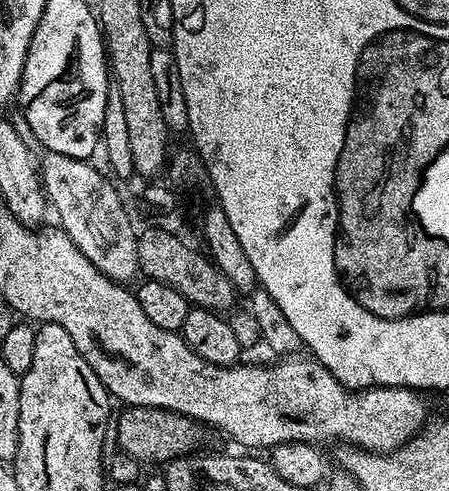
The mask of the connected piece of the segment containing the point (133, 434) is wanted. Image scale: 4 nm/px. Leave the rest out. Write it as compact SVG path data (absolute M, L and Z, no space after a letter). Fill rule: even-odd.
M125 406L122 414L115 418L117 437L115 443L120 453L136 458L142 464L161 462L168 464L174 458L184 458L202 449L206 427L193 418L164 410L158 406Z

